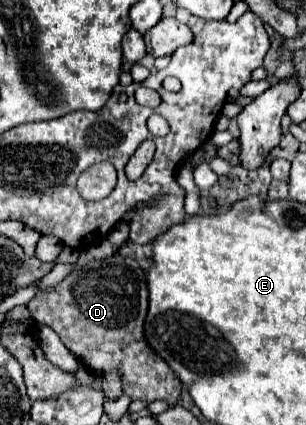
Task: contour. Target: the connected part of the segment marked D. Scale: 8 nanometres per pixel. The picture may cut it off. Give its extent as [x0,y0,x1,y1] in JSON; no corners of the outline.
[26,255,182,407]

